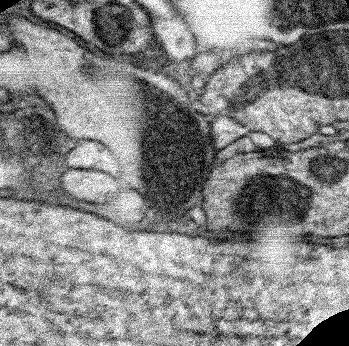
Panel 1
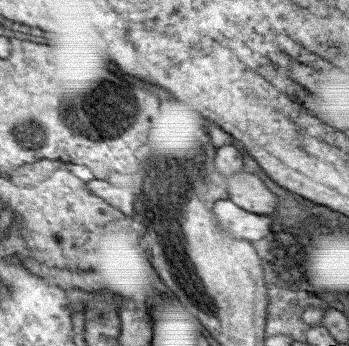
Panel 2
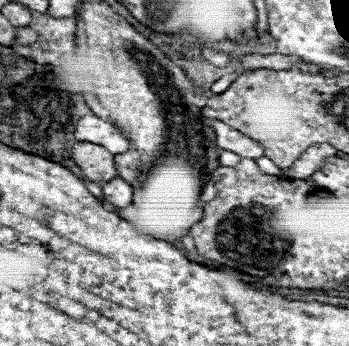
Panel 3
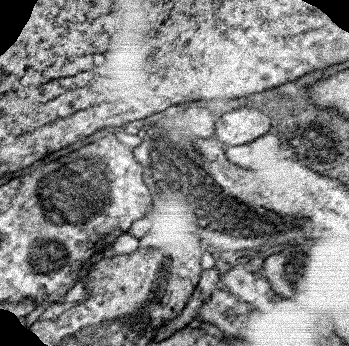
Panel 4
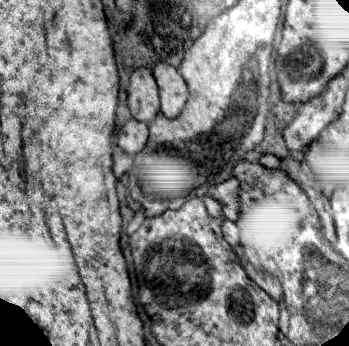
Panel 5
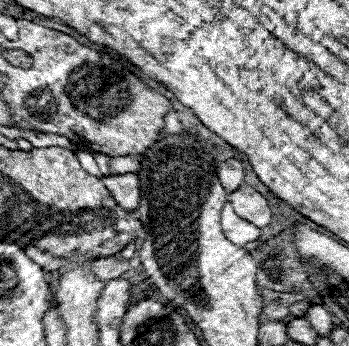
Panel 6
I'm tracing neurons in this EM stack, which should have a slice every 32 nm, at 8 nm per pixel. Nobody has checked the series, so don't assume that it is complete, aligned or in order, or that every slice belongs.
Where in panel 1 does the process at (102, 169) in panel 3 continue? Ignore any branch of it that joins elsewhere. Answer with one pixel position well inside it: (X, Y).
(95, 185)

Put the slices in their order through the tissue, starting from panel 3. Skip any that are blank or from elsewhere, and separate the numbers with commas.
3, 2, 5, 4, 1, 6

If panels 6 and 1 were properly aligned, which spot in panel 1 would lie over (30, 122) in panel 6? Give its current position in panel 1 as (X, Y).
(331, 151)

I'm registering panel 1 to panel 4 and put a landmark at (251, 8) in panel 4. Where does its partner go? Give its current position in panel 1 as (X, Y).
(15, 273)

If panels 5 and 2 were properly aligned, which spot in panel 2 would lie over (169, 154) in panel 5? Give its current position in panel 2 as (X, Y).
(190, 178)

